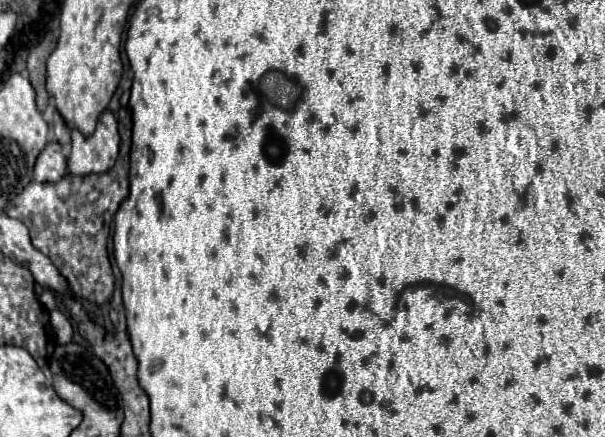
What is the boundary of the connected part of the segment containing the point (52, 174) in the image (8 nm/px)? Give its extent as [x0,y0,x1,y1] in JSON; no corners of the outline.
[34,142,66,182]

